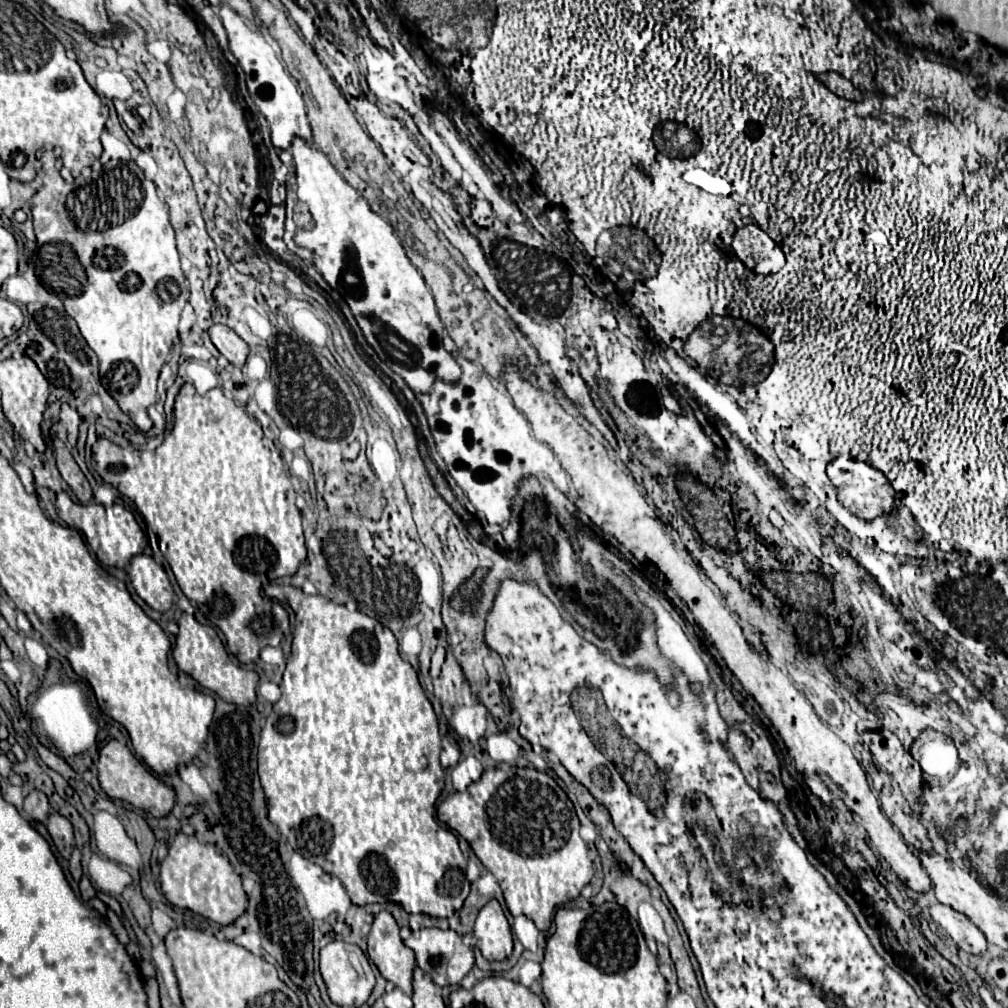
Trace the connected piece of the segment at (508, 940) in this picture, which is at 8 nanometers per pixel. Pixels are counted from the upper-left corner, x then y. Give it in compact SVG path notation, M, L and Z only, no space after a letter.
M490 899L478 913L474 925L476 945L488 961L504 961L512 955L512 933L508 919L496 899Z

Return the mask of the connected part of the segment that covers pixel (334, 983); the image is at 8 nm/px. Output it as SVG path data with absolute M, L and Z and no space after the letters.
M332 941L320 949L320 973L326 983L330 1001L336 1003L338 1007L364 1005L374 987L374 973L372 973L372 967L370 967L366 955L362 953L362 949L358 945L350 945L344 941Z

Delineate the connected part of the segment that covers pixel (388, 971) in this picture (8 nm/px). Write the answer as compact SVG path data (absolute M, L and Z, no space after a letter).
M380 911L374 917L368 935L368 957L386 981L392 981L406 995L412 995L412 971L416 959L402 943L400 929L388 911Z

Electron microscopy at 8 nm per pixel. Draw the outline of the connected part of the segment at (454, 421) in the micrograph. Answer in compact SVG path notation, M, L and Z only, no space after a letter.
M456 349L454 359L462 369L460 381L452 385L434 381L428 393L416 393L416 397L424 407L432 437L448 473L476 511L484 515L488 523L508 521L516 481L538 473L546 475L560 491L570 493L570 479L562 471L560 461L554 457L552 449L534 437L532 429L526 425L526 417L516 409L506 387L494 377L488 377L484 367L460 357Z

